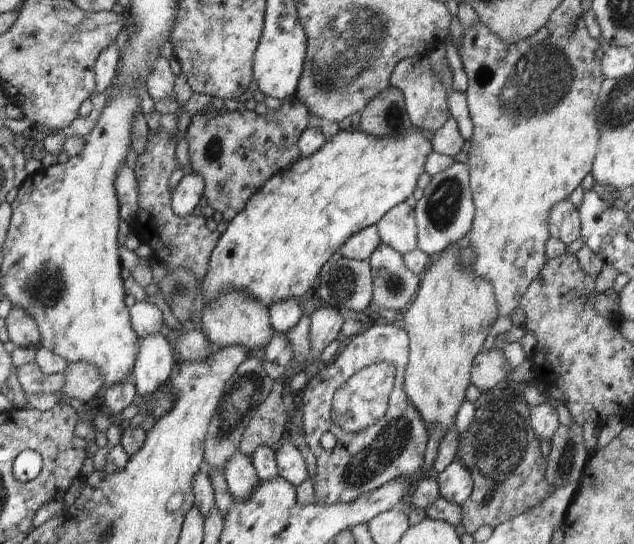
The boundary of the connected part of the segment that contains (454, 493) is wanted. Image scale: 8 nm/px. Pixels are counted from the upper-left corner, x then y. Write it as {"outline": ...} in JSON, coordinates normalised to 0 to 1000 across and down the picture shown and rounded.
{"outline":[[[721,838],[688,879],[694,912],[718,926],[730,926],[744,906],[748,886],[743,869]]]}

